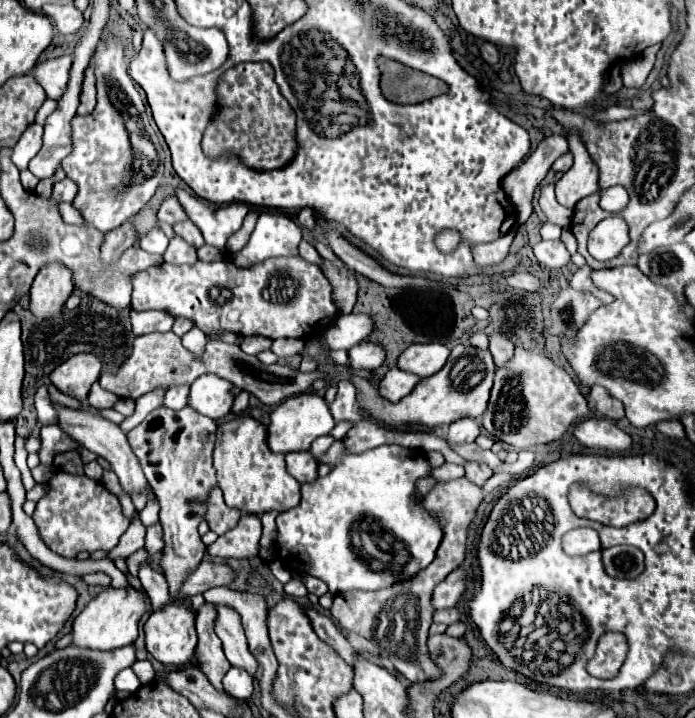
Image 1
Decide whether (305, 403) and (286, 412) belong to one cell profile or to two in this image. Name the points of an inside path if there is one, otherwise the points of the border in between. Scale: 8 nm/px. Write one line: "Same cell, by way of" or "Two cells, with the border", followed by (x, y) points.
Same cell, by way of (299, 414)

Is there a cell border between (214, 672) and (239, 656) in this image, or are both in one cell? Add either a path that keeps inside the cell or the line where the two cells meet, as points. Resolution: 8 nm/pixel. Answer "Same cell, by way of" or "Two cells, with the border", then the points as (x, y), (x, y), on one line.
Two cells, with the border (212, 604), (215, 607), (216, 613), (214, 630), (221, 640), (224, 654), (231, 665)

